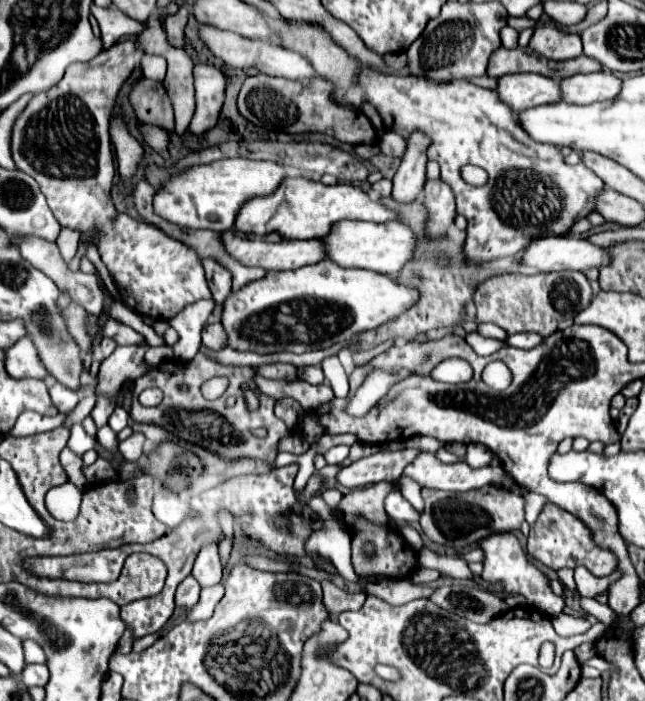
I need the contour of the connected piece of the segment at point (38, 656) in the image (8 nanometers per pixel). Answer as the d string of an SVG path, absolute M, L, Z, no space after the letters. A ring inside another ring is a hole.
M23 641L23 651L25 651L25 663L45 663L45 653L37 643Z

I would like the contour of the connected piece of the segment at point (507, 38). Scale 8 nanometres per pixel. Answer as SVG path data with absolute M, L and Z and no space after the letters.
M505 25L505 27L501 29L501 41L503 41L503 47L507 47L507 49L517 47L517 39L519 39L519 33L517 33L513 27Z

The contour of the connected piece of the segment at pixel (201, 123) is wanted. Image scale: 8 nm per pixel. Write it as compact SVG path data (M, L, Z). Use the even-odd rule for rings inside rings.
M195 65L195 115L187 133L201 135L217 125L223 101L225 101L227 77L213 65Z

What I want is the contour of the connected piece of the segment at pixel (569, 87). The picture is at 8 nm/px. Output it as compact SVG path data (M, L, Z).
M597 71L595 75L573 75L571 79L561 79L559 85L563 87L565 103L589 105L613 99L621 89L621 79L611 73Z

